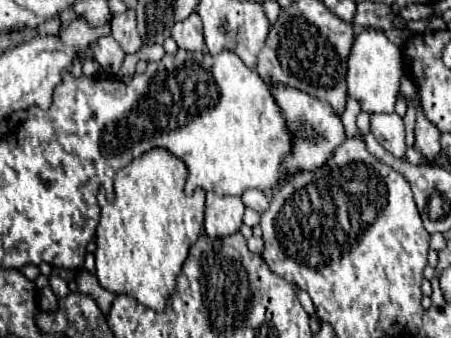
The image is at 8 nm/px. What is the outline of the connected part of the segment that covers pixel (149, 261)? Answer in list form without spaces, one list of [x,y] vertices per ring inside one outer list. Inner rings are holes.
[[[154,147],[142,157],[134,159],[114,175],[114,199],[106,199],[106,191],[98,191],[98,205],[102,209],[100,223],[96,227],[95,275],[100,285],[116,295],[132,295],[142,305],[162,311],[188,257],[188,249],[196,243],[204,223],[204,191],[196,189],[192,195],[184,193],[188,177],[186,163],[168,149]]]

